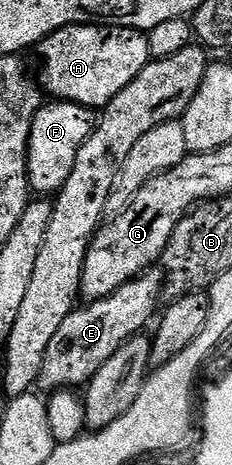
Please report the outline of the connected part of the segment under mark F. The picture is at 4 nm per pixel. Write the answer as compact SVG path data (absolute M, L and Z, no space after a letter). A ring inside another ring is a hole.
M51 101L51 104L40 106L31 119L31 127L27 132L27 169L25 183L32 192L39 195L54 196L63 188L76 153L93 130L93 115L86 107L78 107L75 103Z

